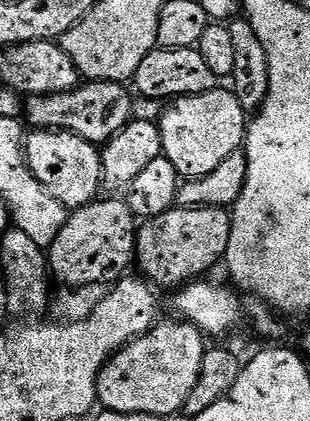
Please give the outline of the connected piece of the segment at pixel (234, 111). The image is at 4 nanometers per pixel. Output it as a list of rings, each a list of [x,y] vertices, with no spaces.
[[[216,87],[207,93],[174,98],[164,108],[163,116],[157,124],[161,133],[163,156],[169,159],[169,163],[173,163],[180,178],[194,179],[204,177],[209,171],[213,171],[213,167],[217,167],[222,160],[229,159],[229,155],[240,152],[244,148],[249,113],[248,110],[241,107],[241,103],[235,98],[235,94],[230,88]]]

